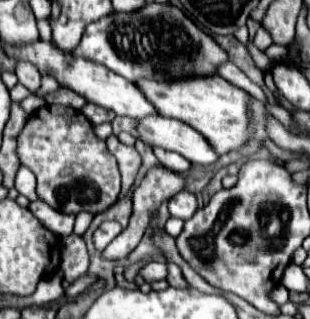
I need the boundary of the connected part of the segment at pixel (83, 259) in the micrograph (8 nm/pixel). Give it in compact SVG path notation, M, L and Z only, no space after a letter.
M71 233L65 239L61 269L63 269L65 279L71 283L89 269L89 255L87 255L87 245L85 245L83 237Z

